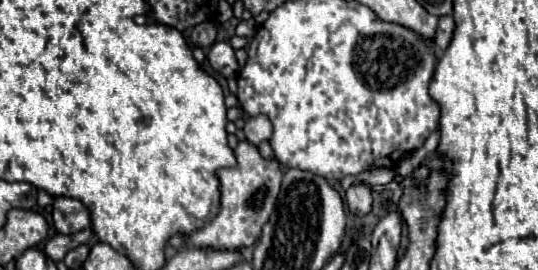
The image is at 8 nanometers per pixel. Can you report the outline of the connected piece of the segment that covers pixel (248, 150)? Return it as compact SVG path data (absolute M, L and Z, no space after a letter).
M239 142L239 146L235 148L235 158L237 158L237 164L233 168L217 170L221 200L219 200L219 212L215 214L215 218L209 220L203 228L195 230L195 232L171 236L169 238L171 248L181 248L181 246L189 244L195 248L237 252L241 248L253 246L259 240L263 226L267 224L269 216L275 210L283 174L279 170L277 160L261 158L259 150L249 142Z

